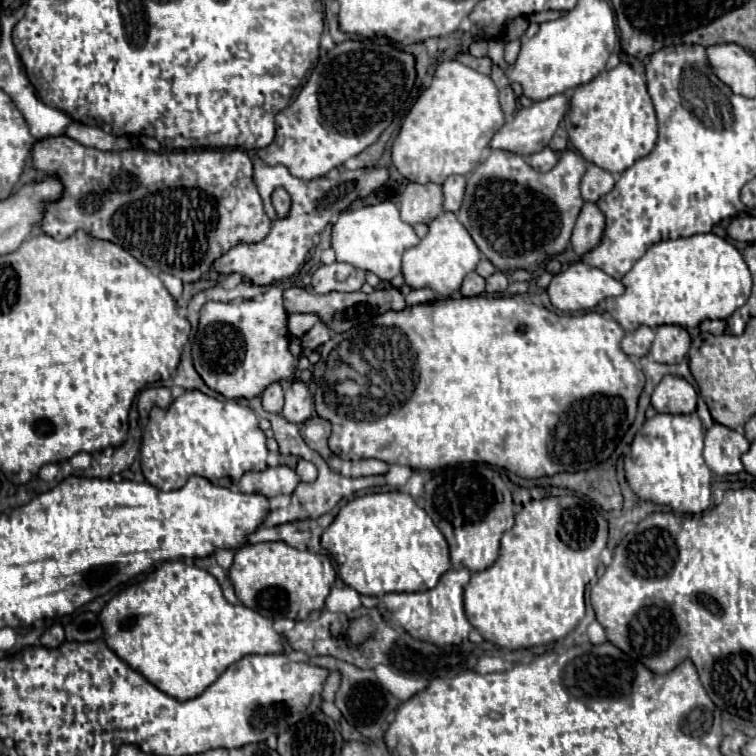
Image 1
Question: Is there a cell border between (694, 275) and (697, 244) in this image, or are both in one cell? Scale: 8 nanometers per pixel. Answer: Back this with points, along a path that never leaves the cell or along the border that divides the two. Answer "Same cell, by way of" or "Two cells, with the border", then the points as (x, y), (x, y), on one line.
Same cell, by way of (693, 260)

